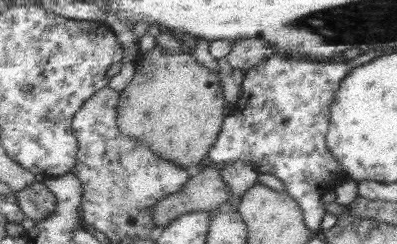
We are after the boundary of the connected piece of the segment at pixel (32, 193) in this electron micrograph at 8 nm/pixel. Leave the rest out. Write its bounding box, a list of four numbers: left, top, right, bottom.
[16,178,58,222]

